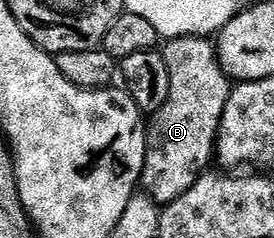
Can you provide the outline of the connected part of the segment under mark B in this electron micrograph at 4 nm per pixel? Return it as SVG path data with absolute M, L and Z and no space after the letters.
M187 35L181 39L170 39L163 44L162 54L166 61L166 70L170 73L170 97L166 105L158 109L147 120L148 144L142 187L146 194L158 205L167 205L178 201L205 174L208 162L213 162L216 153L216 138L222 125L222 113L226 113L226 101L230 97L233 84L222 69L220 58L216 55L216 44L203 35Z

